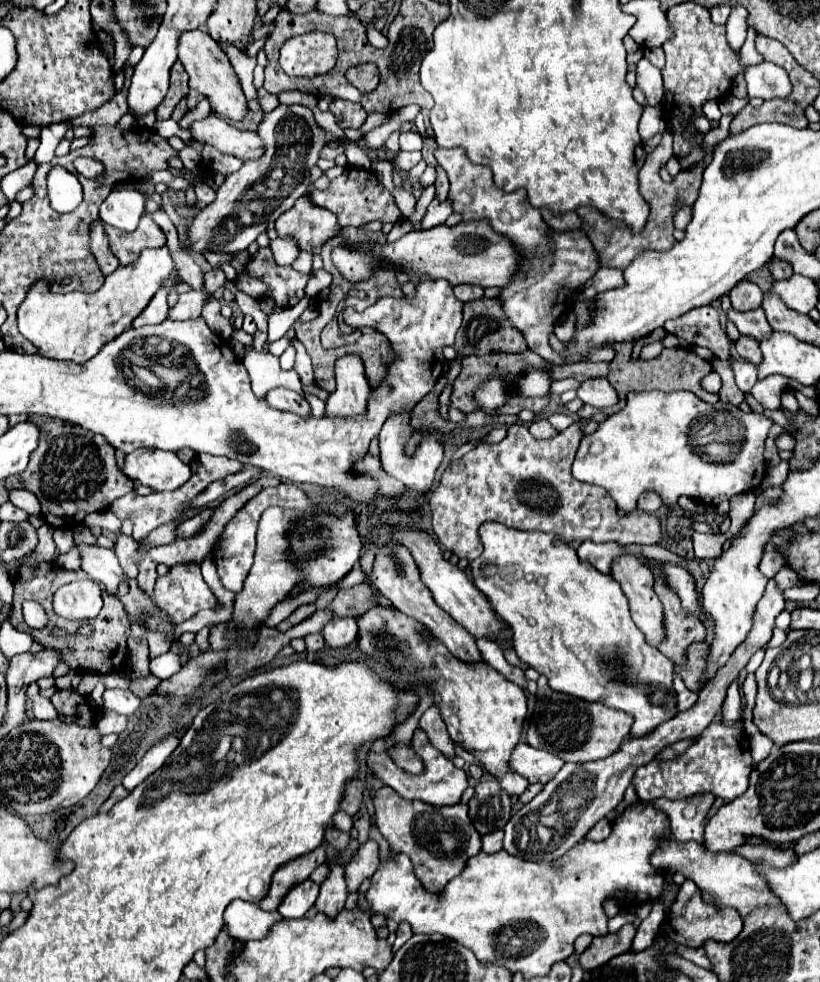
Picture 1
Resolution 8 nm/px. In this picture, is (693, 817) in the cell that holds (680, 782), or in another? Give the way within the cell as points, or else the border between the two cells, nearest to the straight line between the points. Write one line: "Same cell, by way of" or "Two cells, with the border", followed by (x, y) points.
Two cells, with the border (650, 803), (652, 800), (660, 798), (683, 800), (691, 798), (695, 795), (707, 793), (713, 794), (716, 798)

